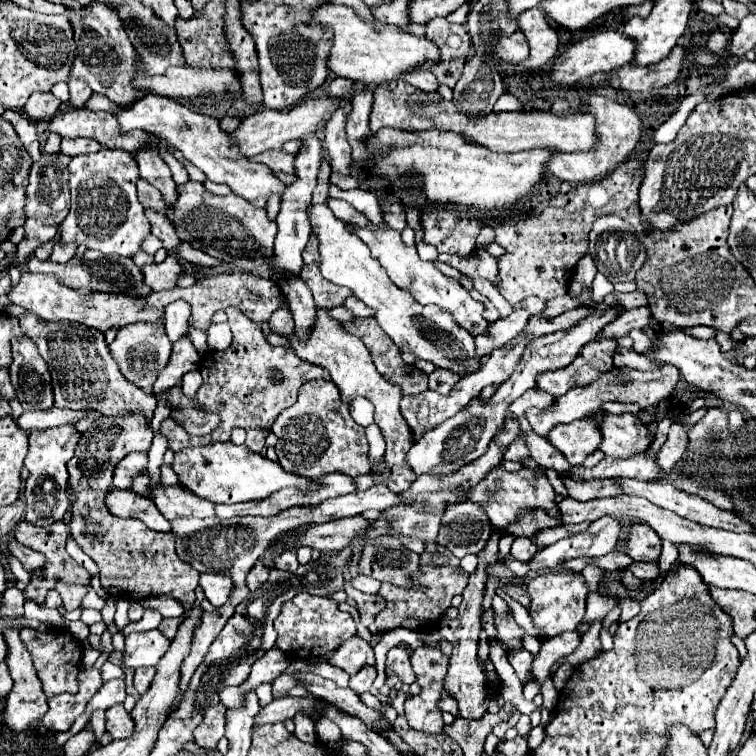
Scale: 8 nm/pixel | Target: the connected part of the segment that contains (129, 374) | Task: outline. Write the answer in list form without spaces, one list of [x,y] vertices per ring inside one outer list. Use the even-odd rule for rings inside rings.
[[[156,321],[156,323],[130,323],[124,325],[124,329],[120,329],[116,333],[116,339],[108,345],[110,355],[116,359],[120,373],[134,383],[136,387],[140,387],[142,391],[152,391],[152,383],[156,381],[156,375],[168,365],[170,353],[172,353],[172,343],[164,331],[164,323]]]

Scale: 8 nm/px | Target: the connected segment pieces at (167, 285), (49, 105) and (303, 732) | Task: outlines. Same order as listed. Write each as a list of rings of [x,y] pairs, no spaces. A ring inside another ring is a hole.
[[[168,255],[166,261],[162,263],[152,263],[142,267],[146,285],[150,285],[154,291],[162,291],[162,289],[174,289],[180,275],[184,273],[184,267],[180,263],[178,257]]]
[[[50,91],[46,93],[32,93],[28,103],[24,105],[24,113],[28,119],[38,121],[38,119],[48,119],[52,117],[60,107],[60,99],[54,97]]]
[[[296,715],[294,717],[294,725],[296,725],[296,731],[294,735],[306,743],[312,743],[312,741],[318,741],[318,735],[314,731],[314,721],[308,719],[308,715]]]

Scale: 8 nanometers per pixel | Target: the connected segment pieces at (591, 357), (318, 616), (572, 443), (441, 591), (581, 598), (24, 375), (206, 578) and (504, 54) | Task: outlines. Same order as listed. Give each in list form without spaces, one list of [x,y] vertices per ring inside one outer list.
[[[616,339],[592,341],[582,347],[582,351],[576,355],[576,359],[568,367],[546,371],[536,379],[536,383],[542,391],[548,391],[550,395],[560,397],[568,389],[588,385],[600,379],[600,375],[612,371],[614,369],[612,359],[616,349],[618,349]]]
[[[300,593],[294,599],[286,601],[274,621],[274,627],[278,631],[276,647],[280,647],[284,653],[294,653],[298,657],[320,657],[356,635],[356,621],[350,613],[340,611],[334,599],[310,593]]]
[[[596,411],[590,417],[572,421],[568,425],[556,425],[548,433],[548,441],[564,453],[572,465],[582,465],[584,459],[600,445],[600,419],[604,411]]]
[[[426,543],[426,551],[424,551],[424,555],[420,555],[420,573],[414,579],[420,585],[426,585],[426,591],[412,591],[412,589],[404,589],[404,587],[392,589],[390,583],[384,583],[380,587],[378,595],[386,599],[386,609],[376,615],[376,627],[380,631],[390,631],[394,627],[400,627],[402,619],[408,619],[408,617],[424,619],[426,625],[436,623],[440,619],[440,615],[444,613],[444,609],[450,607],[450,599],[454,595],[460,595],[464,591],[464,587],[468,585],[468,573],[460,567],[460,559],[456,559],[448,551],[448,547],[438,545],[438,543]]]
[[[546,571],[528,581],[528,595],[530,595],[530,619],[536,629],[540,629],[546,637],[554,637],[564,631],[576,629],[582,621],[586,611],[586,595],[588,587],[580,573],[570,571]]]
[[[14,337],[12,355],[10,379],[16,389],[16,399],[24,409],[50,409],[54,405],[52,375],[36,343],[28,337]]]
[[[204,573],[200,575],[200,587],[204,589],[206,599],[216,607],[222,607],[232,595],[232,579],[228,579],[228,575]]]
[[[516,31],[510,37],[500,37],[496,45],[496,55],[506,63],[522,63],[528,57],[528,41],[524,39],[522,31]]]

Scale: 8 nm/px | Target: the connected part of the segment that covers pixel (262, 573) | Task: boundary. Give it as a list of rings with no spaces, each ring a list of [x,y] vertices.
[[[258,561],[250,571],[248,571],[246,577],[247,587],[251,592],[258,590],[268,581],[268,569]]]

